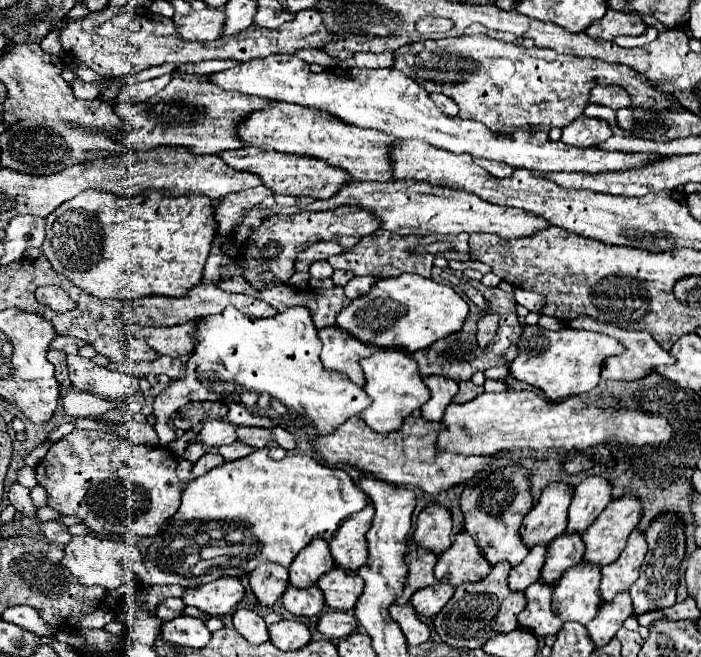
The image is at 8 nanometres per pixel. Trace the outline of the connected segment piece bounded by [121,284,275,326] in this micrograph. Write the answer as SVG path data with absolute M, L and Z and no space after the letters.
M197 284L187 292L187 296L181 296L181 298L175 298L175 296L145 296L145 298L139 298L139 300L125 302L125 306L121 310L121 318L125 322L137 322L141 326L175 326L175 324L185 324L189 320L209 316L209 314L219 314L227 306L235 306L241 314L253 316L253 318L267 318L267 316L275 314L275 310L267 302L263 302L255 296L221 292L215 284Z

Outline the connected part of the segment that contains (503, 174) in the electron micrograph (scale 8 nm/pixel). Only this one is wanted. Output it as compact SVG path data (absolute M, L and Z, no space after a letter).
M475 158L475 164L485 168L495 178L507 178L507 176L513 174L513 168L505 166L503 162L491 162L491 160L483 160L483 158Z

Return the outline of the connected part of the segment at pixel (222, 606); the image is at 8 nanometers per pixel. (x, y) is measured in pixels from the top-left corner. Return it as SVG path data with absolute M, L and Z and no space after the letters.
M223 576L219 580L213 580L197 588L185 588L183 602L211 616L225 616L243 600L243 596L245 596L245 588L241 580Z

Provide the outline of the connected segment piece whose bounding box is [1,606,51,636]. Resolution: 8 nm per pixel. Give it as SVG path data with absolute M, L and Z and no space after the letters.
M13 606L7 608L1 618L13 622L13 624L21 624L23 629L37 634L37 636L48 636L51 634L51 627L43 622L43 618L39 616L39 612L31 606Z

